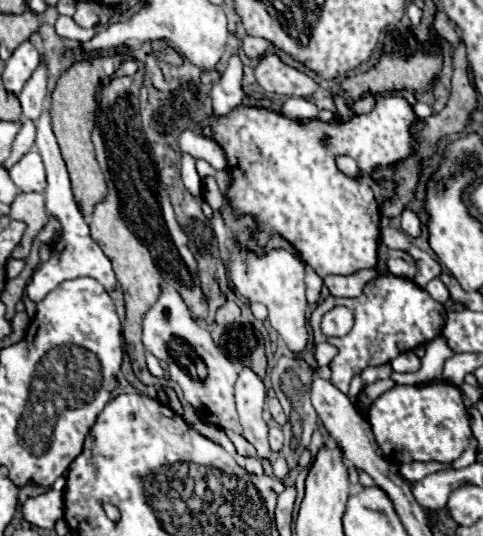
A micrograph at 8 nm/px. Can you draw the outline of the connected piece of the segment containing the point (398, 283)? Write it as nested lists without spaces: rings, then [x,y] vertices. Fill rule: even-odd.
[[[378,274],[378,278],[370,280],[362,294],[356,298],[336,298],[326,296],[310,314],[310,326],[312,326],[312,338],[314,344],[328,342],[338,348],[338,354],[328,364],[332,370],[332,384],[348,394],[350,380],[358,376],[368,366],[382,366],[392,362],[402,352],[414,350],[416,346],[422,346],[436,336],[440,336],[442,326],[446,318],[444,304],[436,302],[424,288],[420,288],[416,282],[408,278],[396,278],[394,274]],[[334,306],[348,306],[354,310],[354,326],[352,330],[342,338],[328,338],[320,332],[320,320],[324,312],[328,312]]]

